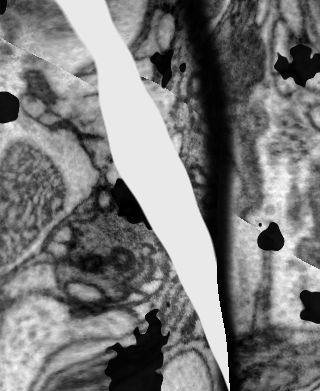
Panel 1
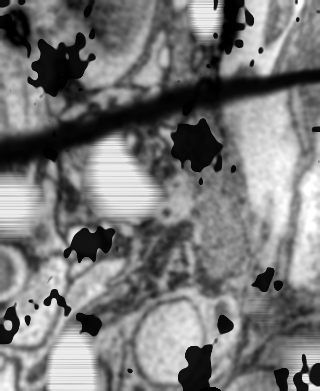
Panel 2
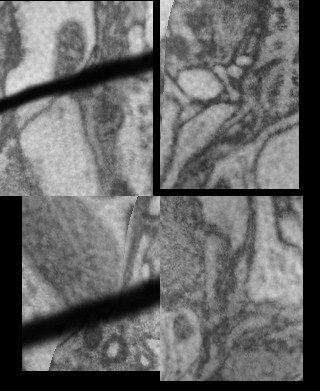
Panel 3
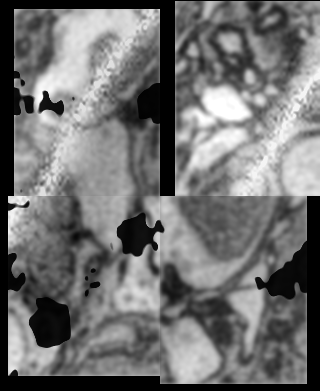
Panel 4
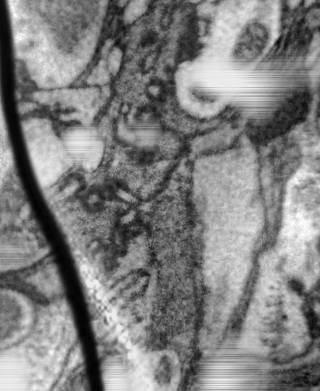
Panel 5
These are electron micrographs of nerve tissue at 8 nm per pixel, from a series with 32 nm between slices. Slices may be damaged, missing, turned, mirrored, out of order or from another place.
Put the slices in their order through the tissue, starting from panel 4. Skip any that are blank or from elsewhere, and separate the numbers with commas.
4, 3, 2, 5, 1

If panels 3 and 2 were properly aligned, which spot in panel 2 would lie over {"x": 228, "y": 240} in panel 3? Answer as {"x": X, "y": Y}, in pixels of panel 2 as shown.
{"x": 271, "y": 219}

